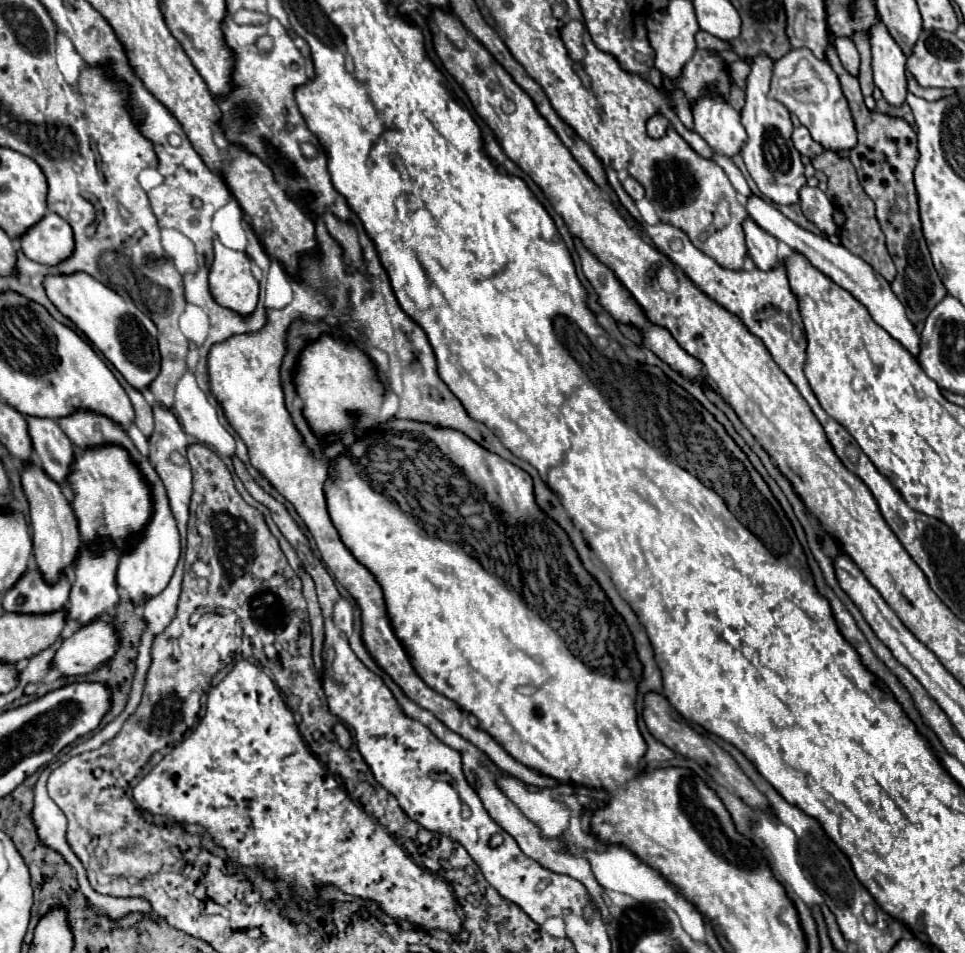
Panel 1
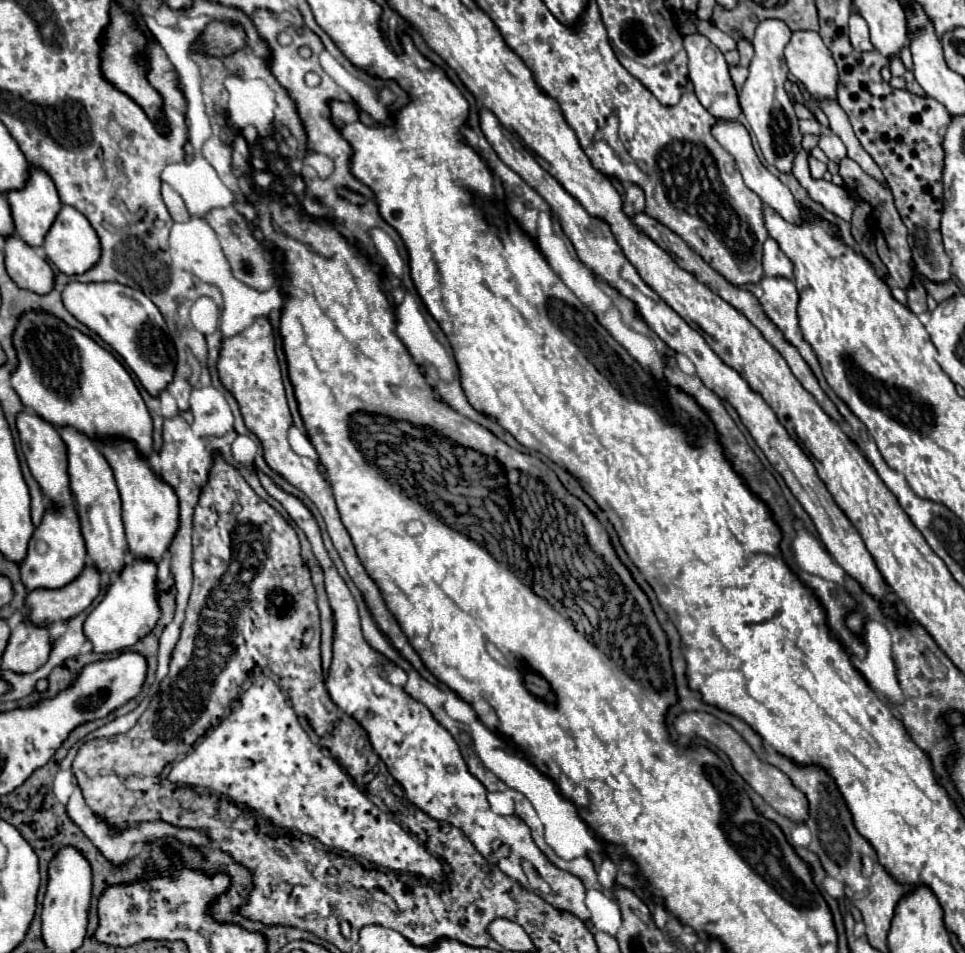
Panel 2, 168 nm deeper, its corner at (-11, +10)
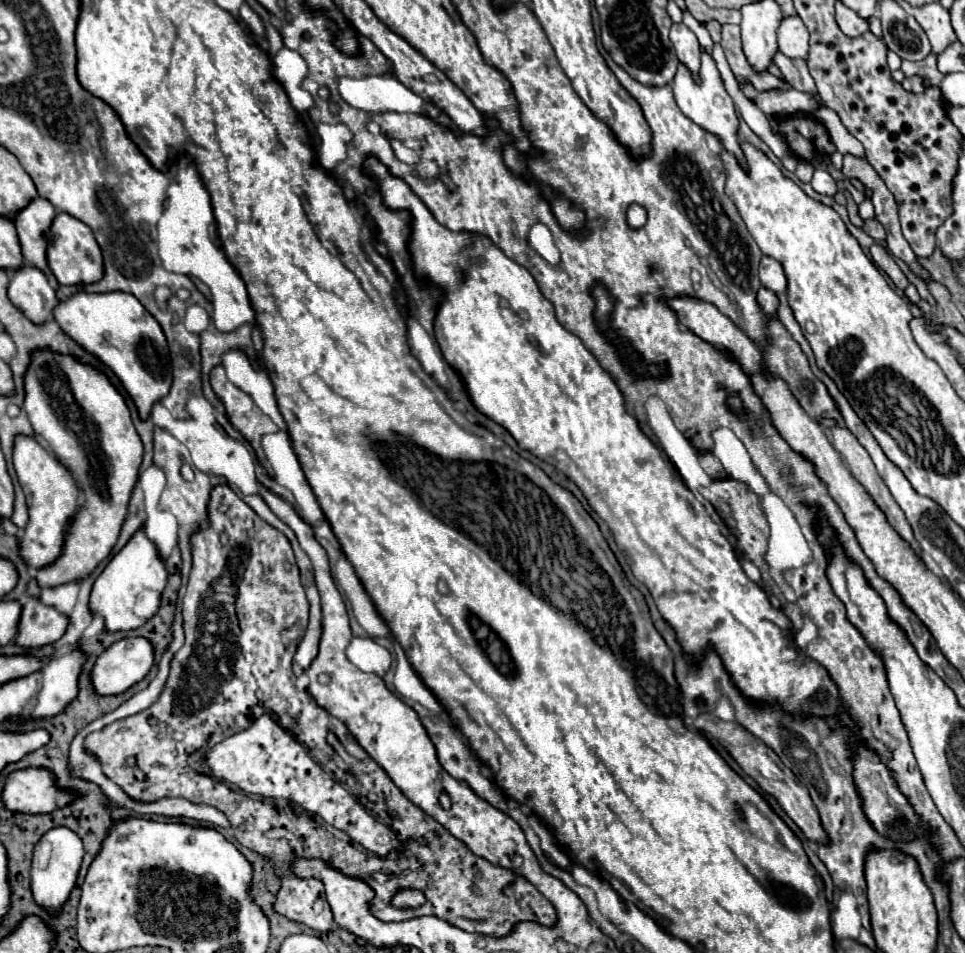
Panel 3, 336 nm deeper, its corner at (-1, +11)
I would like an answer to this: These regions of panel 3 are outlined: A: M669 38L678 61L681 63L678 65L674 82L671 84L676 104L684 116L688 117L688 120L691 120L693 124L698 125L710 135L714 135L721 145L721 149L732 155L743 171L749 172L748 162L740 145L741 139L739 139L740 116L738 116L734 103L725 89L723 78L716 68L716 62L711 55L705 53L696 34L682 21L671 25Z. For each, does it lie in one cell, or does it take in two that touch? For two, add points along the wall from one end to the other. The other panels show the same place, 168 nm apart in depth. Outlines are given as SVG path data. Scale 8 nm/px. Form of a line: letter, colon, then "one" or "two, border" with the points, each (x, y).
A: two, border (702, 49), (699, 67), (700, 81), (698, 83), (692, 79), (687, 69), (680, 64)

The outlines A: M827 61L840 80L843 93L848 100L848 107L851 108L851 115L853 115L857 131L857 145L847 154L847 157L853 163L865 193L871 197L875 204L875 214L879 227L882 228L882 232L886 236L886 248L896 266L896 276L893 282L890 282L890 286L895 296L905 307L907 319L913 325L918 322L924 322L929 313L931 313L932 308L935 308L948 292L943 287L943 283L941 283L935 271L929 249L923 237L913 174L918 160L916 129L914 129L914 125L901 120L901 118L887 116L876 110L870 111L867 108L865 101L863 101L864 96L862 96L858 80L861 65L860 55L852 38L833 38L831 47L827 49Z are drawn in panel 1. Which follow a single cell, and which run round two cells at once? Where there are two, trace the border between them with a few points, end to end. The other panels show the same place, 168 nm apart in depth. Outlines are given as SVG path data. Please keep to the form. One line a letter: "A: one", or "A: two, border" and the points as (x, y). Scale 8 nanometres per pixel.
A: two, border (833, 45), (840, 63), (857, 77)

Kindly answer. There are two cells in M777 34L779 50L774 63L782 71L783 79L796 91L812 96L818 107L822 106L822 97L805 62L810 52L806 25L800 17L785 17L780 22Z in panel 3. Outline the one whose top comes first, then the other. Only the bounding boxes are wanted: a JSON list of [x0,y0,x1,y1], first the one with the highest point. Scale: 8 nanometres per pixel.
[[777,17,809,60],[775,50,822,106]]

